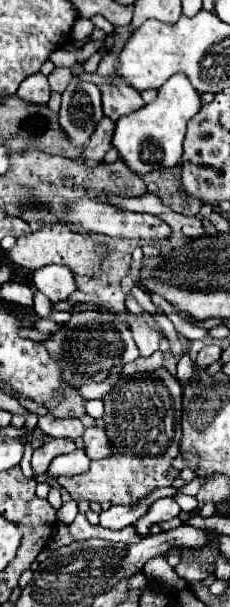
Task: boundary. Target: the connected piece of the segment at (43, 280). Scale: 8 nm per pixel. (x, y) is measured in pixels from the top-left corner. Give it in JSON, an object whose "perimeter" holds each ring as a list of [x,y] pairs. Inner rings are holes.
{"perimeter":[[[43,266],[33,272],[33,284],[41,290],[51,302],[67,300],[67,296],[75,290],[73,274],[67,266]]]}

